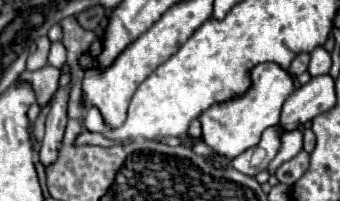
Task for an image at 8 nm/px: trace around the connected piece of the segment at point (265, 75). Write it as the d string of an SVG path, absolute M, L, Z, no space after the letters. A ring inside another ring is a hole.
M257 64L255 68L251 68L251 76L253 84L243 96L235 96L235 100L227 100L223 104L213 104L207 112L199 116L203 124L203 140L217 152L211 162L219 168L227 166L229 160L243 150L255 146L261 140L265 128L279 124L281 106L295 90L293 74L285 68L279 68L279 64Z

